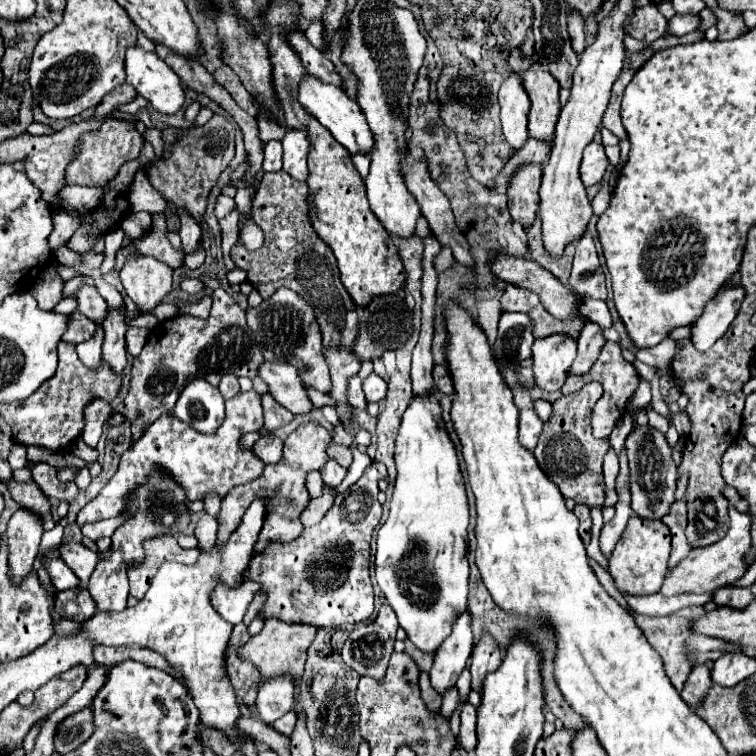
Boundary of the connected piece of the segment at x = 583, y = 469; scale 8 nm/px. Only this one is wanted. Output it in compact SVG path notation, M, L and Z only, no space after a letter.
M590 382L576 394L558 398L552 404L554 412L550 420L544 422L544 430L534 450L540 468L560 488L562 496L572 498L576 504L586 504L590 508L592 506L600 508L604 502L602 460L610 448L608 440L596 440L592 436L592 426L590 426L590 414L600 396L602 396L600 382Z

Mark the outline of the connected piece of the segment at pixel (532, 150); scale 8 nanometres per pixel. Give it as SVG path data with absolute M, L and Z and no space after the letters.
M530 138L530 140L528 140L528 142L526 142L518 152L516 152L516 156L514 156L506 166L504 166L502 174L496 178L496 188L502 186L502 184L508 186L510 176L512 176L512 174L522 166L522 164L530 164L530 162L534 162L534 164L544 164L548 152L550 152L548 144Z

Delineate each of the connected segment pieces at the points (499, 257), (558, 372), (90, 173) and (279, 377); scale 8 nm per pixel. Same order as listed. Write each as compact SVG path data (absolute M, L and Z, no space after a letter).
M492 252L490 270L508 284L536 292L540 296L540 302L544 304L544 308L548 308L552 316L560 320L572 316L576 298L548 270L544 270L534 260Z
M554 334L534 340L532 372L538 388L546 392L560 390L568 378L568 368L576 358L576 342L570 336Z
M106 120L98 132L84 134L80 140L80 152L76 160L66 170L68 184L82 184L82 186L106 186L110 180L116 178L120 166L128 160L134 160L140 156L142 150L142 136L134 128L134 122L130 120Z
M264 362L258 374L270 386L270 394L278 404L288 408L292 414L308 414L314 404L308 398L306 386L300 380L300 374L290 364L272 364Z

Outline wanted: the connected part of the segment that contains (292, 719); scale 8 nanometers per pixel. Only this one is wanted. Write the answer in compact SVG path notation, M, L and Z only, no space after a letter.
M288 712L288 714L284 714L282 718L278 718L272 726L274 726L278 732L282 732L284 736L290 738L290 734L294 732L294 724L296 724L296 712Z

